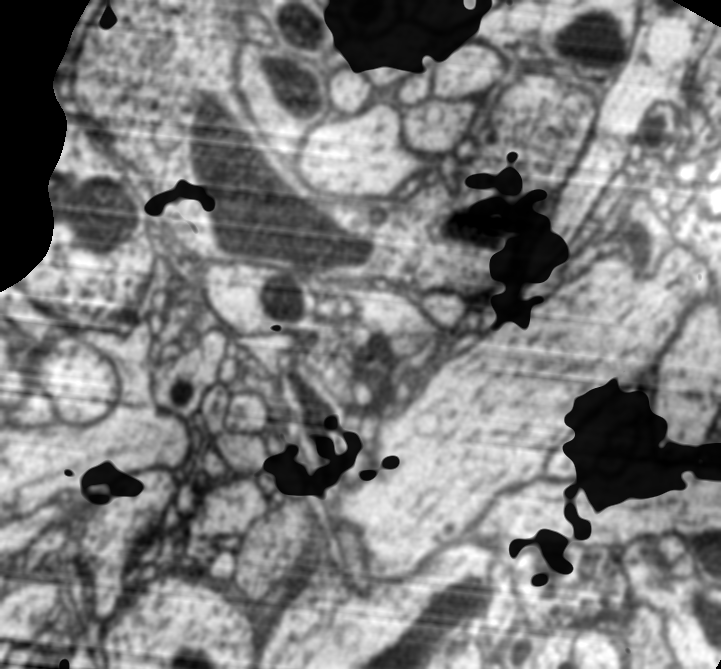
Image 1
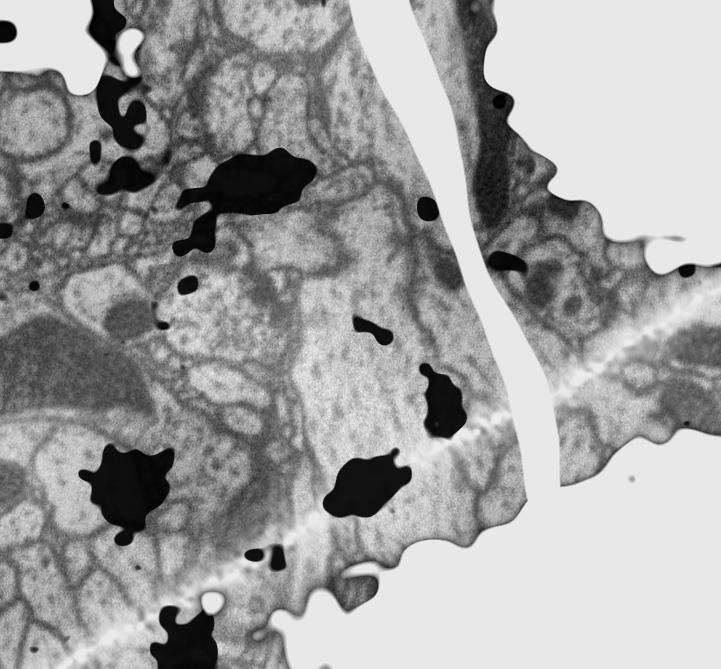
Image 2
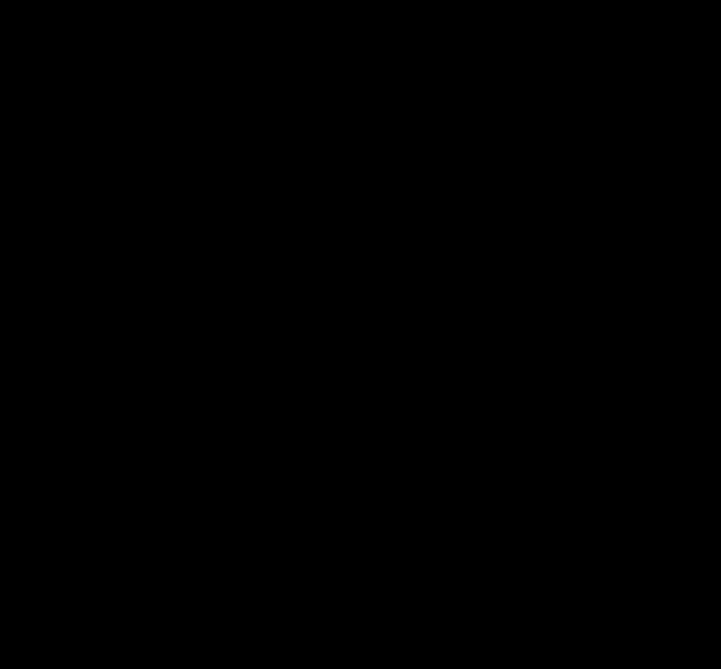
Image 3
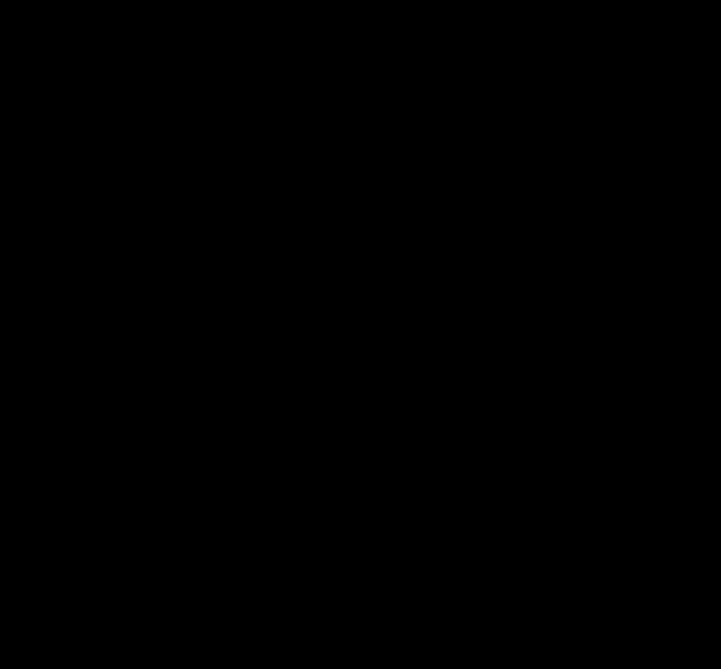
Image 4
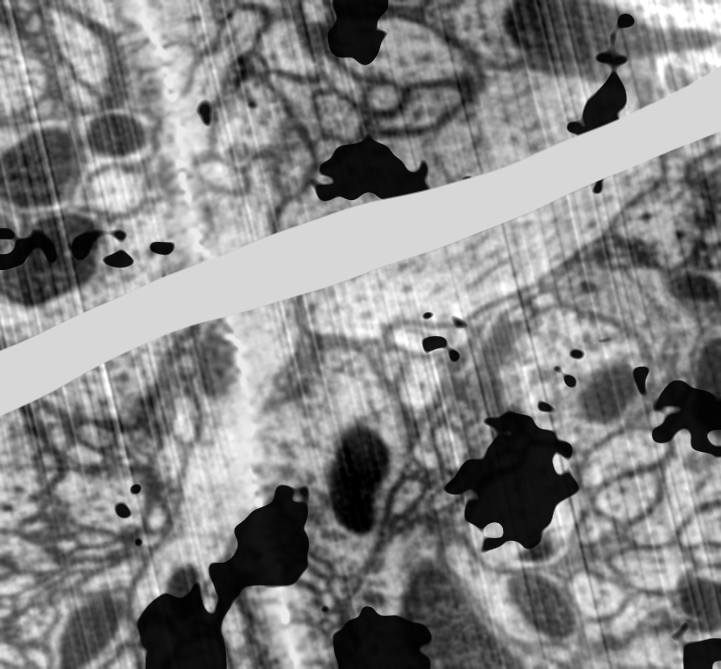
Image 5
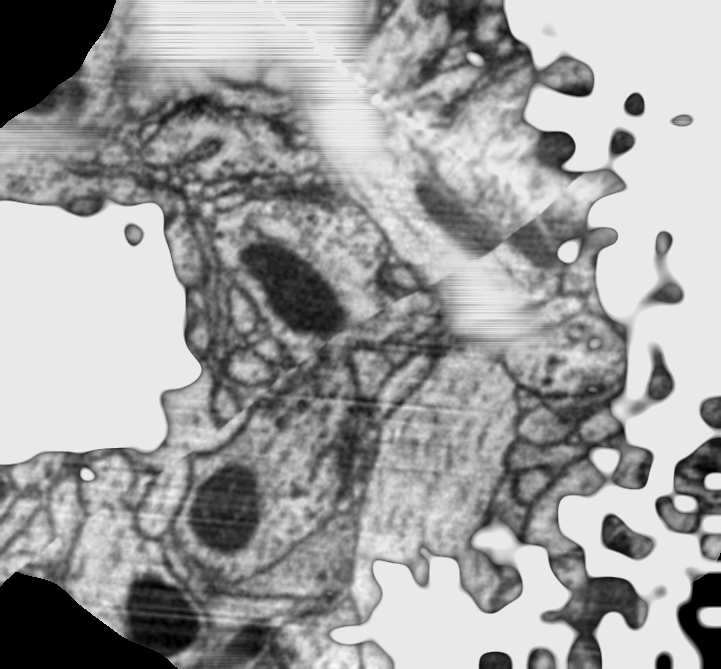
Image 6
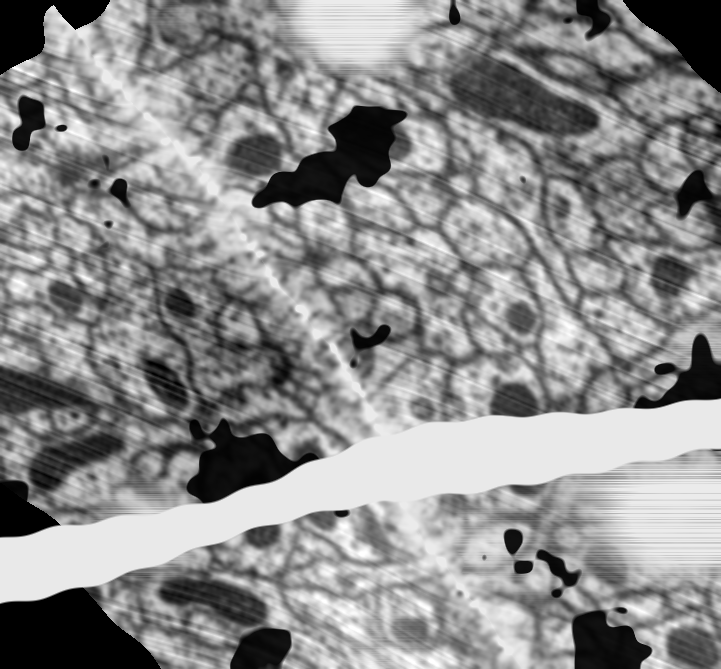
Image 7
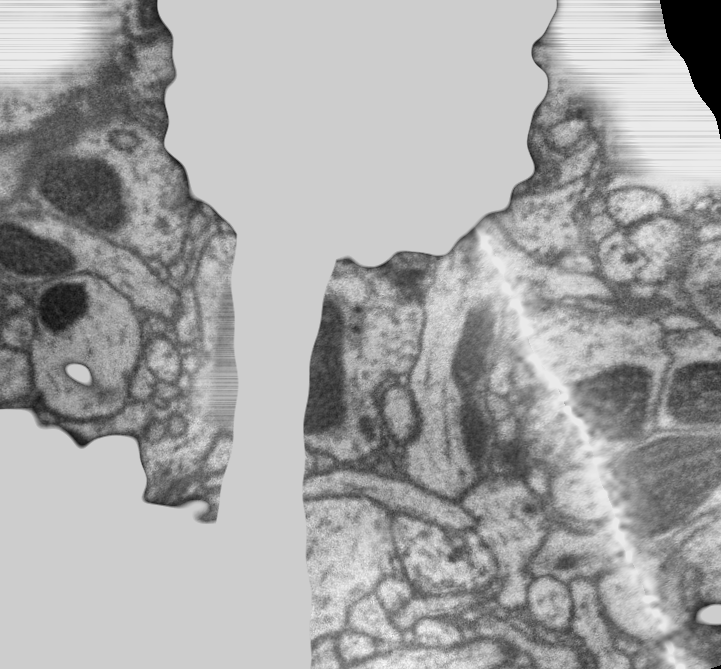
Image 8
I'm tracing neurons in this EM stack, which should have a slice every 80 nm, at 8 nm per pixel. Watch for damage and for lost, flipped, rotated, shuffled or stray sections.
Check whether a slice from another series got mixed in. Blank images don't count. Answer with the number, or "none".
7

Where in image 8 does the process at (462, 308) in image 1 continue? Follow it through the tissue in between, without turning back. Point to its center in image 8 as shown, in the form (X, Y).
(163, 360)

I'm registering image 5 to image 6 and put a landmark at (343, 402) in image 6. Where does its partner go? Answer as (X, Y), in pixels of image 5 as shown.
(460, 377)

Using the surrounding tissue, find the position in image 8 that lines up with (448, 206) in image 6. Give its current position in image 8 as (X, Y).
(474, 373)

